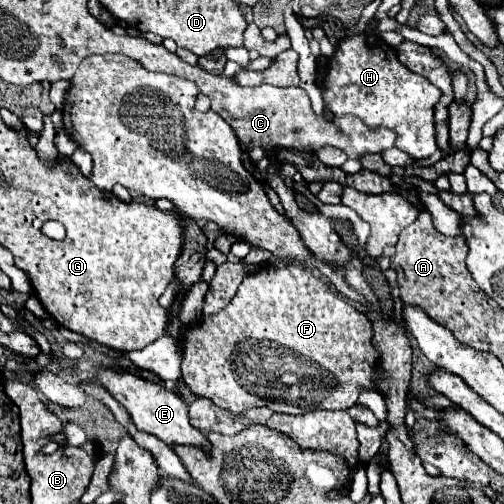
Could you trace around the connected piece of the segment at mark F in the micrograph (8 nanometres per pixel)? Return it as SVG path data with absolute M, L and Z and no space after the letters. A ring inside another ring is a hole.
M264 264L256 274L244 278L224 310L184 330L180 338L184 356L182 376L196 396L210 398L216 406L234 414L260 406L284 414L346 410L358 402L362 388L372 388L378 358L370 344L372 336L372 322L340 298L318 274L292 264L280 270Z

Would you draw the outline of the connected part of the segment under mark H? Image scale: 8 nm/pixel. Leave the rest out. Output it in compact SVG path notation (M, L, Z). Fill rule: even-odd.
M376 34L344 38L330 58L326 88L322 92L324 106L334 114L356 114L368 126L392 128L398 134L396 148L414 158L426 158L436 150L434 106L440 98L440 90L424 76L402 66L394 54L394 48Z

